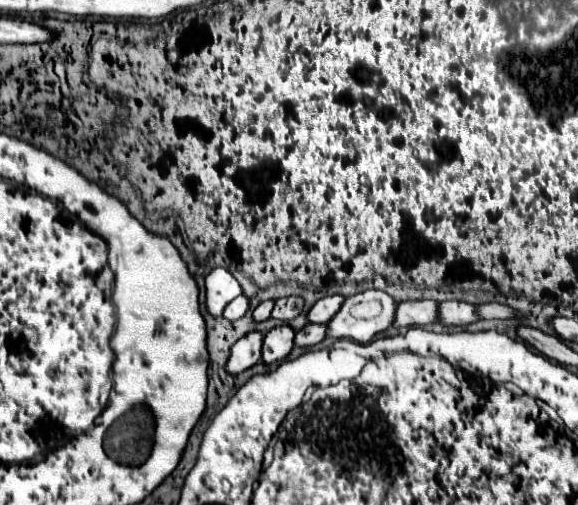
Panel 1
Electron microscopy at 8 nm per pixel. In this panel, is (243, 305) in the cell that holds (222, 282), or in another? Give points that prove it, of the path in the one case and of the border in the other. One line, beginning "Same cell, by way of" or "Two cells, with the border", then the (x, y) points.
Two cells, with the border (222, 316), (223, 309), (226, 309), (226, 306), (229, 303), (231, 303), (231, 301), (234, 301), (237, 297), (239, 297), (239, 295), (243, 294)

